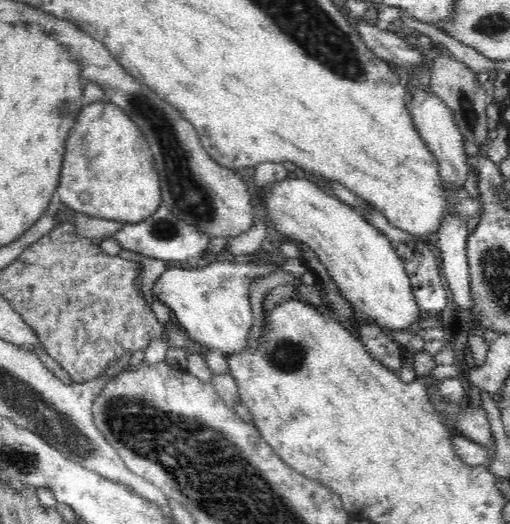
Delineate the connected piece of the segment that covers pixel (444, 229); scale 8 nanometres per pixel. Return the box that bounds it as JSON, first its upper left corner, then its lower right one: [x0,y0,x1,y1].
[438,210,478,314]

